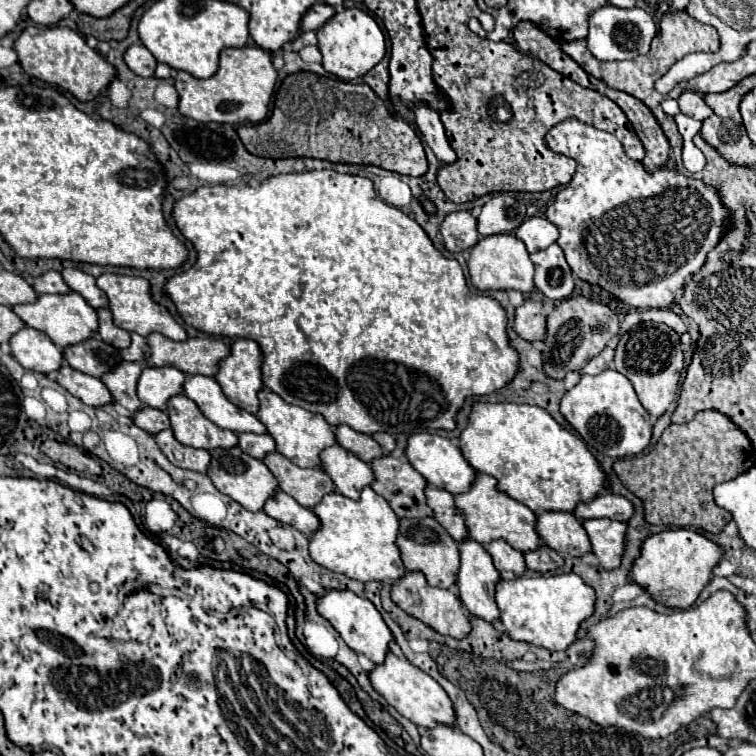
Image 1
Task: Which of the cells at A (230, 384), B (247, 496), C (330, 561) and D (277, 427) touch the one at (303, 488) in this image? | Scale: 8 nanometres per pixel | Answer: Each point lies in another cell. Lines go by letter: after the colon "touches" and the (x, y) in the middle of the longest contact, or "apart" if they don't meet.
A: apart
B: touches (271, 472)
C: touches (321, 498)
D: touches (293, 462)

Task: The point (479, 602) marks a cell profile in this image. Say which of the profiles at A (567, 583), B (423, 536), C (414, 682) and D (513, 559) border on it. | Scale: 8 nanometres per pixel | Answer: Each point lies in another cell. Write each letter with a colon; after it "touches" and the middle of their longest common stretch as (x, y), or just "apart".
A: touches (494, 598)
B: touches (458, 565)
C: apart
D: touches (492, 561)

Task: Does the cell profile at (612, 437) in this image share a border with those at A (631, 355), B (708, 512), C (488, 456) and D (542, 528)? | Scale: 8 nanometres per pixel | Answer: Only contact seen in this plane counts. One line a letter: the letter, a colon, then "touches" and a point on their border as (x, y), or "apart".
A: touches (634, 391)
B: touches (629, 456)
C: touches (582, 440)
D: apart

